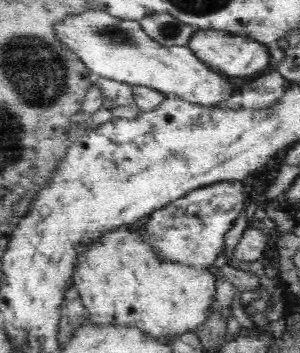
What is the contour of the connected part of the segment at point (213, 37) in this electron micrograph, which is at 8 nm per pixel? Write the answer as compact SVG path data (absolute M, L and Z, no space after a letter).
M197 30L191 38L189 47L204 63L234 78L254 76L254 74L262 75L262 72L264 70L267 71L270 68L270 64L272 64L272 54L270 54L267 45L256 41L249 41L244 37L230 35L224 31Z

